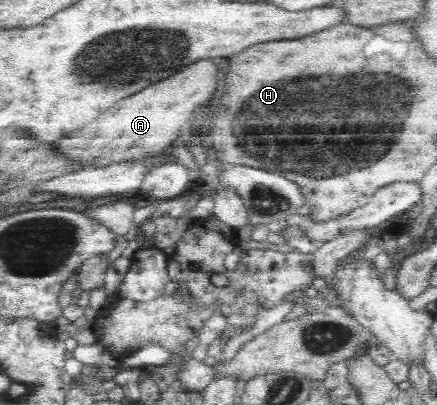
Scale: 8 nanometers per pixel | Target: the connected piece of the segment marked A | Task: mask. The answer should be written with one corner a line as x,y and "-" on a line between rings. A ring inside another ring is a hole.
201,58
193,64
187,64
173,76
119,100
119,104
111,106
91,124
79,128
79,132
73,132
69,138
63,138
59,148
80,162
89,162
87,158
95,158
95,164
109,164
123,158
143,158
149,152
161,152
179,134
179,128
189,118
189,114
199,104
212,101
213,94
217,92
217,74
219,68
214,58

